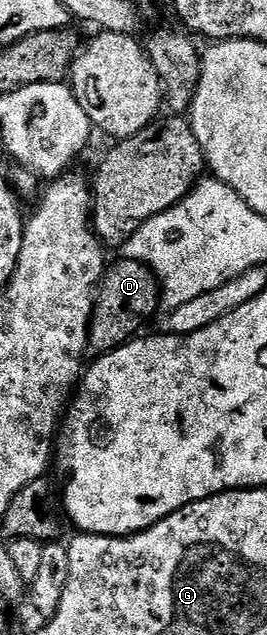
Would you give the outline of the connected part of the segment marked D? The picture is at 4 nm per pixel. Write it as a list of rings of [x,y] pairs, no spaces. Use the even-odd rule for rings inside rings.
[[[128,258],[118,260],[106,267],[103,272],[103,281],[98,287],[95,295],[95,310],[91,313],[91,328],[87,332],[87,341],[90,349],[95,352],[106,352],[116,350],[119,346],[124,346],[140,333],[139,330],[155,314],[155,309],[160,309],[161,298],[157,291],[160,289],[158,278],[155,273],[145,264],[134,262]]]

